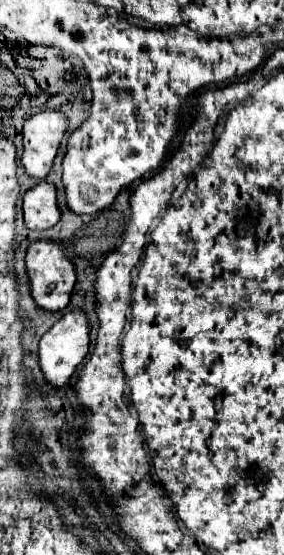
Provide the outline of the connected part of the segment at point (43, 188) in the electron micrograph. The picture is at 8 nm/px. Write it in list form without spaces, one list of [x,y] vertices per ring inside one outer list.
[[[41,181],[29,189],[23,199],[23,215],[29,229],[43,231],[53,227],[61,217],[61,209],[57,205],[57,187],[53,183]]]

